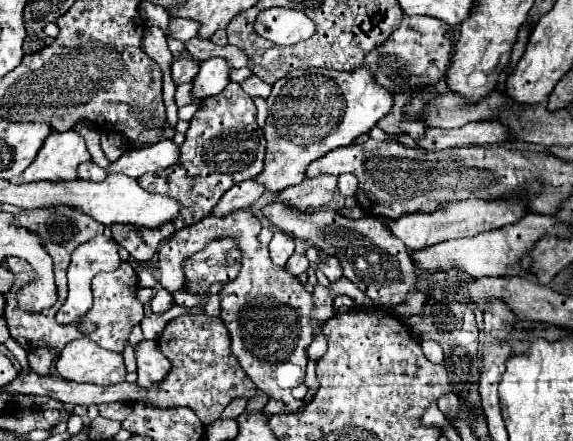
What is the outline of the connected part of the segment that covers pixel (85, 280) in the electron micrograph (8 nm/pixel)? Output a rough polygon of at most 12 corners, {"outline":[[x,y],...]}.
{"outline":[[105,234],[75,248],[69,298],[57,322],[77,324],[93,304],[91,280],[119,268],[115,240]]}

